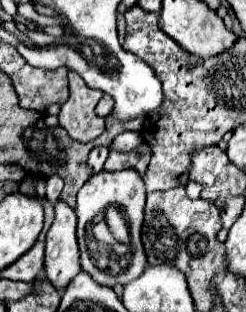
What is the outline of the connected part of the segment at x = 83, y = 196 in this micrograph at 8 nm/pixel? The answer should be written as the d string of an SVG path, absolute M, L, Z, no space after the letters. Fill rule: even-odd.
M124 169L124 171L116 171L116 173L110 173L110 171L102 171L102 173L96 173L76 195L76 217L78 217L78 243L80 243L80 255L82 255L82 269L86 273L92 275L92 279L96 279L96 283L100 285L126 285L130 283L132 279L140 277L144 273L144 269L148 267L148 259L146 259L146 253L144 253L144 245L142 245L142 223L144 223L144 205L146 205L146 189L144 189L144 181L142 177L134 171L134 169ZM110 205L118 205L124 213L124 219L130 227L130 243L132 243L132 249L134 249L134 255L132 255L132 263L128 267L128 271L112 277L108 273L102 273L96 263L90 259L88 255L88 249L86 249L86 225L88 221L92 221L98 213L106 211Z

